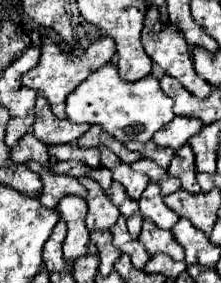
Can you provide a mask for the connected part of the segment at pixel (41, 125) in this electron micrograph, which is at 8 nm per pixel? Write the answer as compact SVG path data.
M43 95L37 97L33 135L45 145L75 143L87 129L89 123L71 123L69 119L59 119L57 115L53 115L47 99L43 99Z

